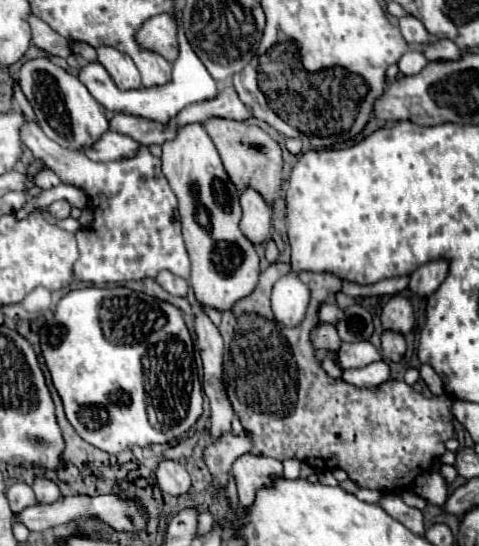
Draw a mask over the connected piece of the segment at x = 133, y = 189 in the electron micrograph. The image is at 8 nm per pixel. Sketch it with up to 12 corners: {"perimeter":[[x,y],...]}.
{"perimeter":[[19,135],[95,219],[77,281],[189,279],[177,197],[149,147],[97,163]]}

